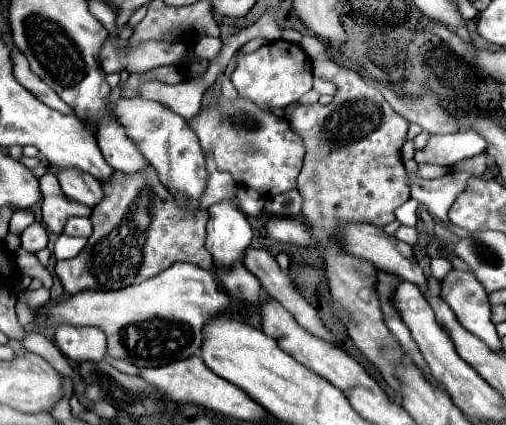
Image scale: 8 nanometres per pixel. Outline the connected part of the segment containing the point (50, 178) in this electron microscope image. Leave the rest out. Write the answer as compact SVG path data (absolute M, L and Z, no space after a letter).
M46 173L44 177L40 177L40 191L42 191L42 219L52 233L60 235L70 217L90 217L92 213L90 207L72 201L62 193L54 173Z

